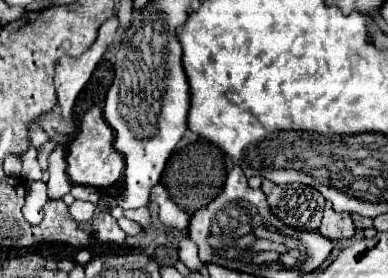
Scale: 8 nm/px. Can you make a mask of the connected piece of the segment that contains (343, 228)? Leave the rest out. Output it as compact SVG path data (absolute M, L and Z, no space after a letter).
M326 202L324 218L322 218L322 224L320 224L318 232L324 234L330 240L340 240L340 238L352 238L356 228L354 228L354 222L352 222L350 214L338 214L338 212L332 210L330 202Z

